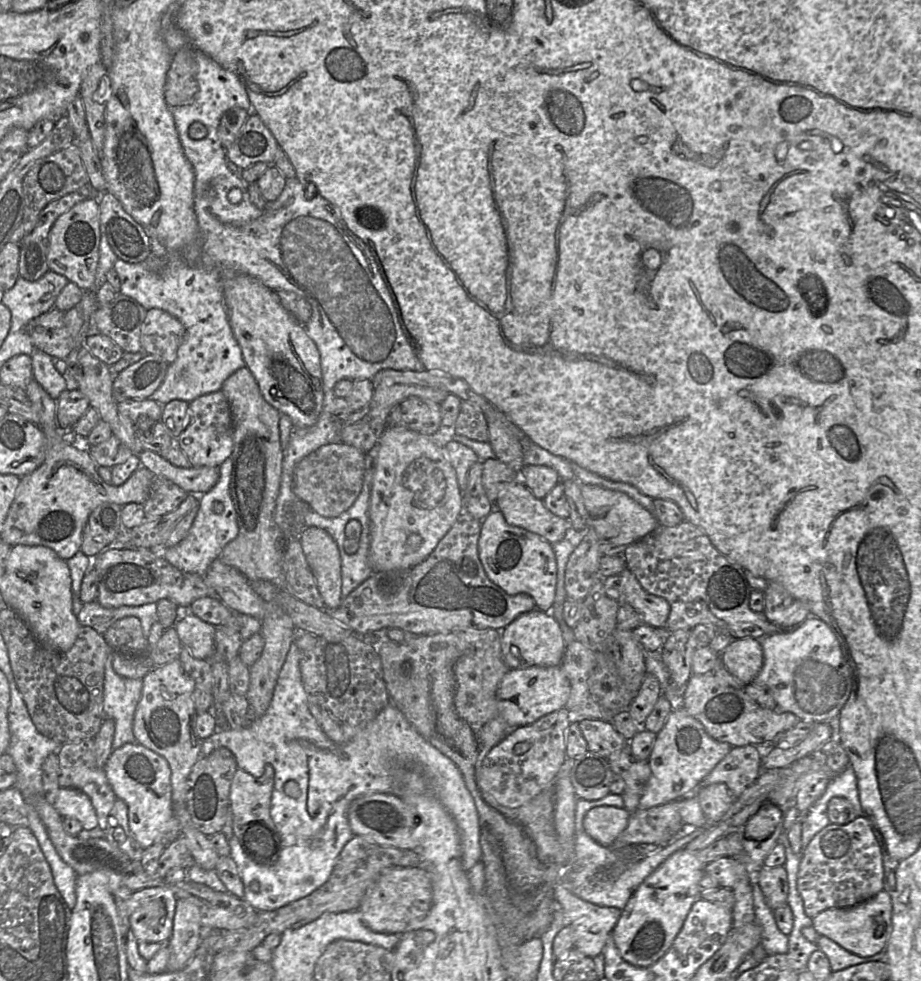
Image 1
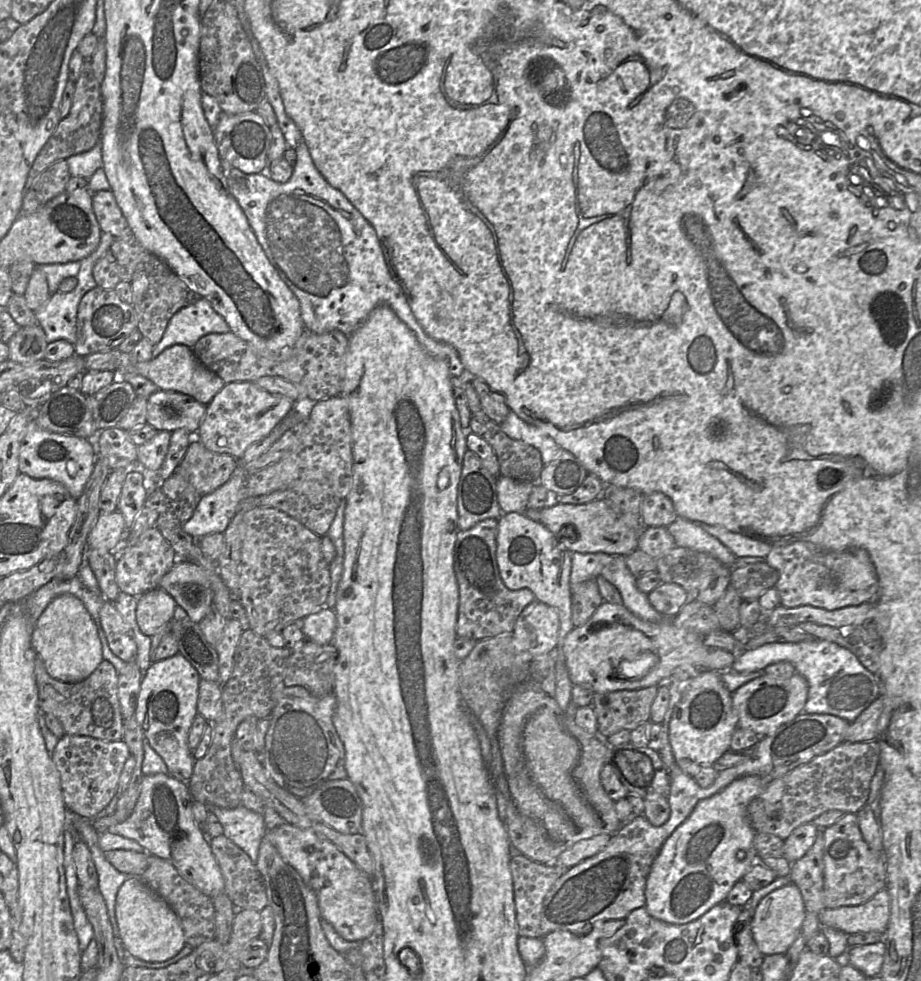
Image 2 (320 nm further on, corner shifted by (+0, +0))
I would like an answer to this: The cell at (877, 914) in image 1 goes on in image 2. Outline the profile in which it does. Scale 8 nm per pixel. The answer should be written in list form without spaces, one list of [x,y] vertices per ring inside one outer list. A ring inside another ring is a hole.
[[[882,889],[867,902],[858,906],[825,909],[818,914],[821,926],[845,934],[878,932],[884,934],[890,921],[890,897]]]

